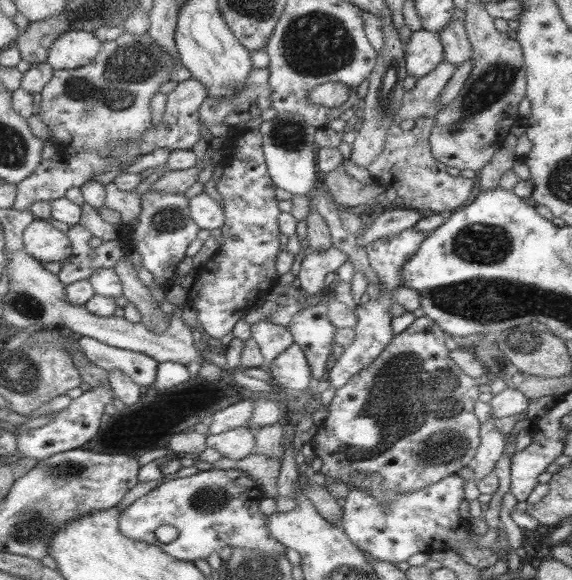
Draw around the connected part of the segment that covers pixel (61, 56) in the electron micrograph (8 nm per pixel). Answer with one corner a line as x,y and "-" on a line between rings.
70,30
54,40
45,61
56,70
81,67
98,54
100,46
92,33

